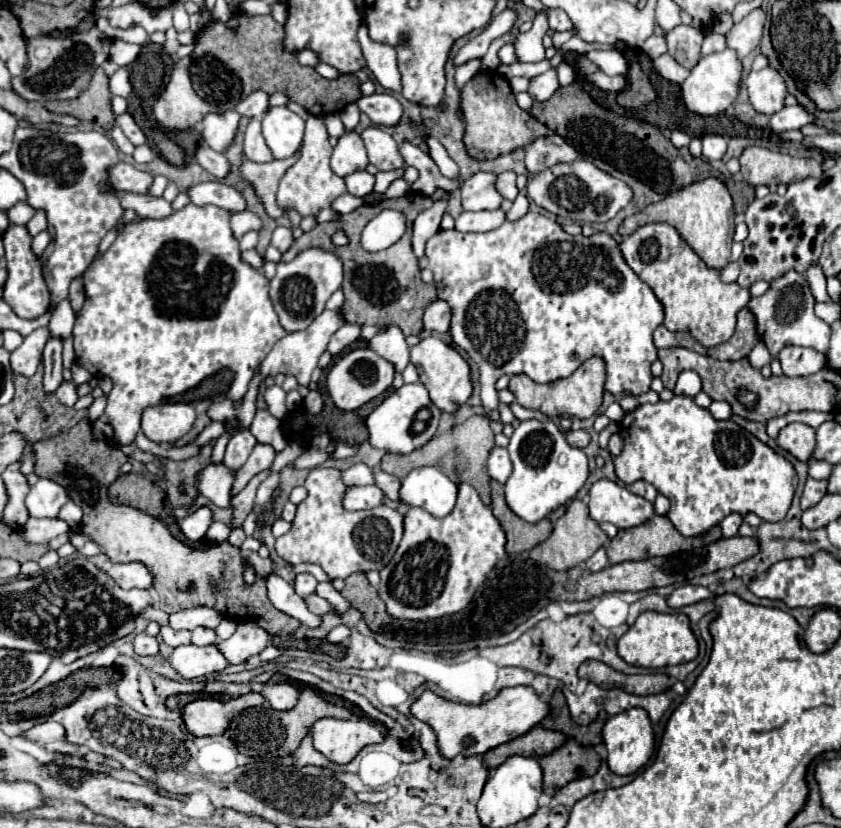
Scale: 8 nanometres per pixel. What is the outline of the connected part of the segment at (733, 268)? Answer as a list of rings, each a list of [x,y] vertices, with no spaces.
[[[729,262],[723,270],[721,270],[721,280],[723,282],[735,282],[737,276],[739,276],[739,264],[737,262]]]

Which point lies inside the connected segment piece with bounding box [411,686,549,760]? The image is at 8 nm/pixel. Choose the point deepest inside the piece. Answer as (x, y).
(471, 729)

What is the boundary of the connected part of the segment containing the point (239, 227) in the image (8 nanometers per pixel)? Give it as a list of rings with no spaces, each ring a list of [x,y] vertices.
[[[243,212],[243,214],[231,214],[231,230],[235,238],[239,240],[245,232],[249,230],[259,230],[261,228],[261,218],[257,218],[253,212]]]

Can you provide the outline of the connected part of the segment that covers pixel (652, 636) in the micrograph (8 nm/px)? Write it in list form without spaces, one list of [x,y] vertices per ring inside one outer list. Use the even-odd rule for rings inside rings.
[[[643,612],[637,622],[619,638],[617,654],[633,666],[643,668],[663,668],[671,664],[691,662],[697,656],[697,638],[691,632],[689,618],[685,614],[661,614],[661,612]]]

